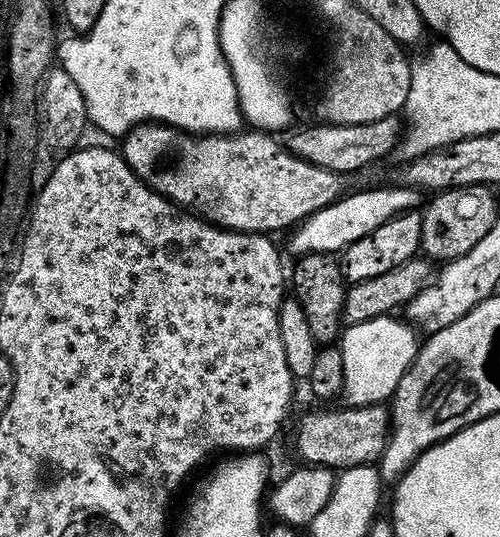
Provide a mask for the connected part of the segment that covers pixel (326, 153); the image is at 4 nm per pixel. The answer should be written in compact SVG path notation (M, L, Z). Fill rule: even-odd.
M394 115L383 119L371 119L371 123L347 123L346 125L305 125L298 133L293 133L287 140L287 148L299 159L338 175L357 173L368 165L384 159L398 147L403 136L403 121Z

